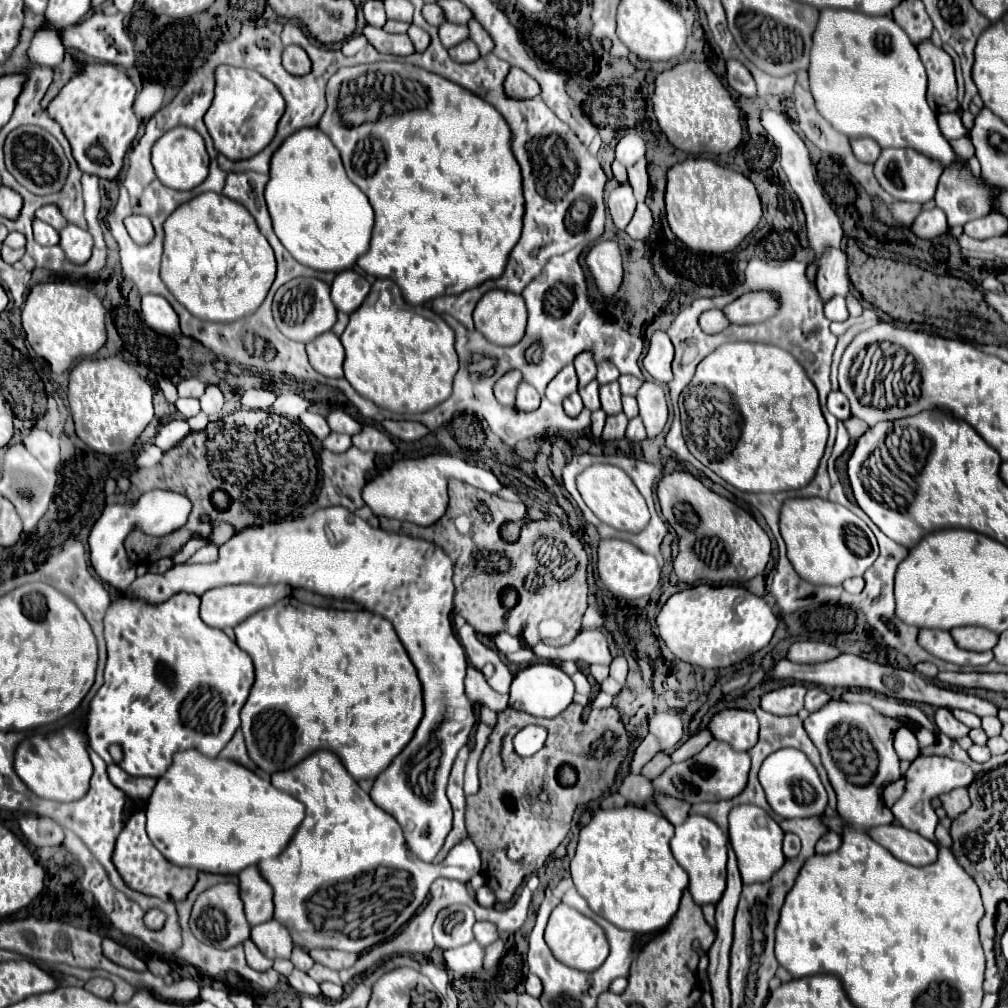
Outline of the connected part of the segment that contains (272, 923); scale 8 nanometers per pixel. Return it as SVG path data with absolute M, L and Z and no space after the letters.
M269 920L259 926L253 926L251 940L271 960L289 958L293 950L293 940L289 936L289 930L277 920Z

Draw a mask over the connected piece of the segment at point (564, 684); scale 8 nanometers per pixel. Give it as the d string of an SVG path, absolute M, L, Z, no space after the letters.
M547 662L531 664L531 666L523 668L511 682L509 706L515 708L515 710L523 710L523 712L527 712L531 716L555 718L571 702L573 702L573 680L553 664L547 664Z

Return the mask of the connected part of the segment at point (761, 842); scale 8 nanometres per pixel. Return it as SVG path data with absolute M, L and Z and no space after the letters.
M745 804L745 806L735 806L729 812L731 818L731 826L729 826L729 840L733 844L733 850L737 854L737 862L739 862L739 872L745 884L753 884L759 880L767 880L771 878L781 866L783 866L783 852L781 852L781 844L783 844L783 830L779 828L779 824L759 806L755 804Z

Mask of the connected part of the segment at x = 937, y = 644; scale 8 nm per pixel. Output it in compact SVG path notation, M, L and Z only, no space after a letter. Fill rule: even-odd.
M919 630L917 636L917 644L927 650L929 654L933 654L935 658L941 658L945 662L953 662L959 666L983 666L987 662L993 660L993 652L969 652L969 650L961 650L951 634L947 630Z

